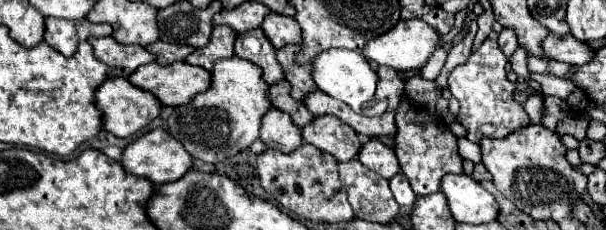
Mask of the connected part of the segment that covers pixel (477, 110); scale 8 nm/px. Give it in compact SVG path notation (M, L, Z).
M486 39L482 47L472 53L464 65L458 65L448 77L448 89L460 101L458 121L466 129L466 139L474 143L480 143L482 137L506 137L530 125L530 117L524 111L524 105L514 99L514 93L526 91L530 97L534 95L534 89L526 81L510 81L504 69L506 63L508 61L500 53L498 43Z

